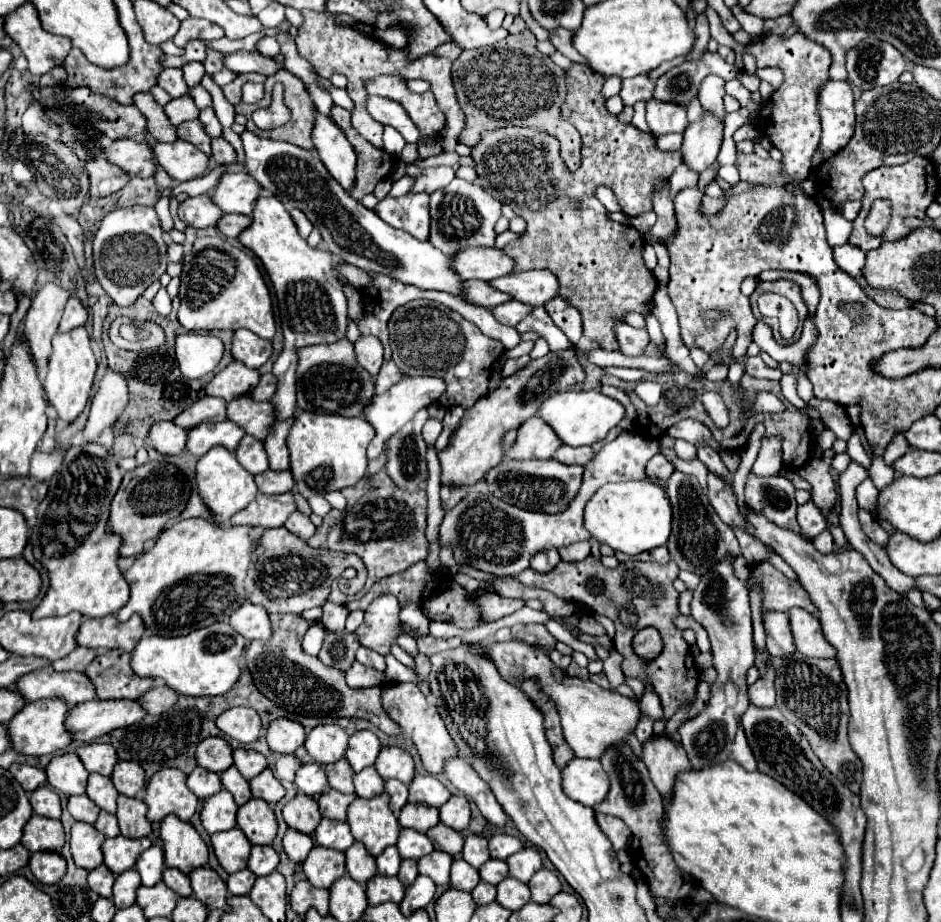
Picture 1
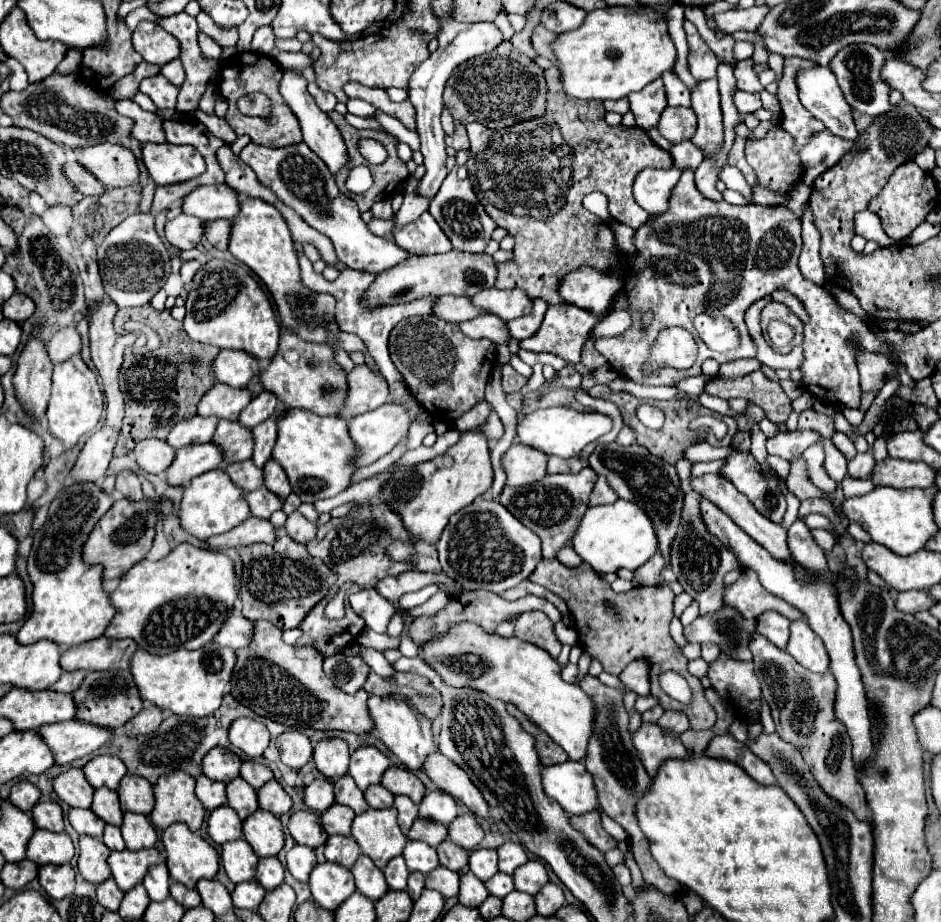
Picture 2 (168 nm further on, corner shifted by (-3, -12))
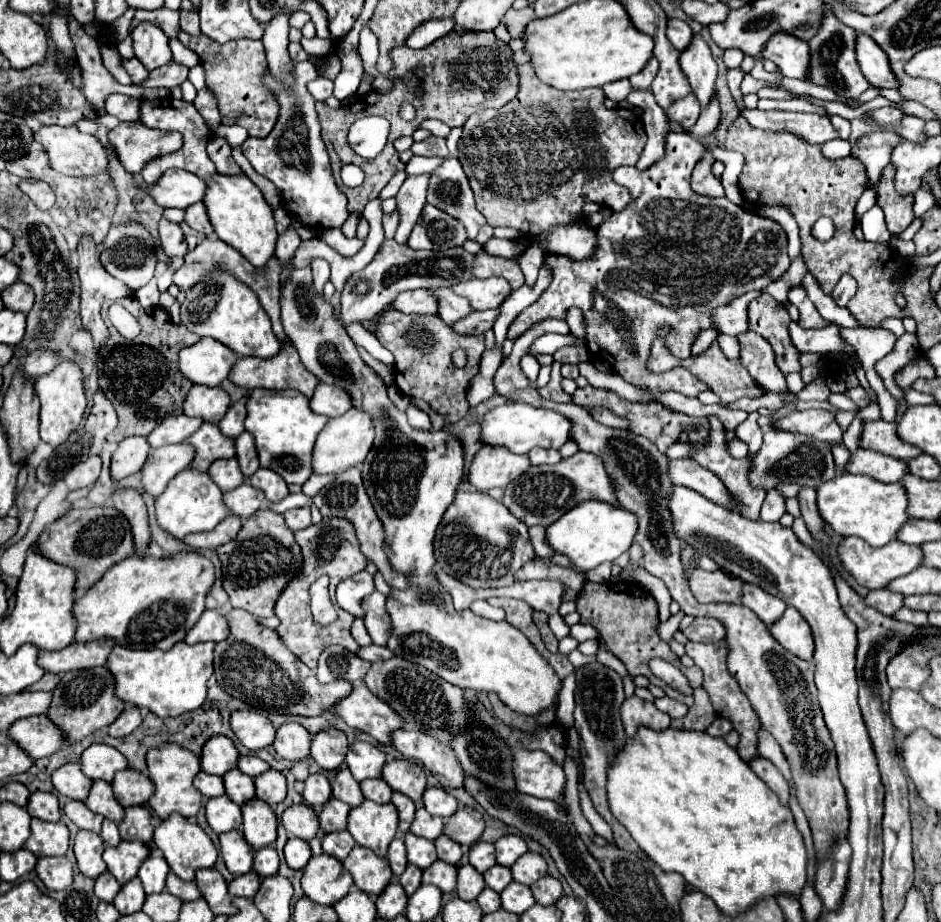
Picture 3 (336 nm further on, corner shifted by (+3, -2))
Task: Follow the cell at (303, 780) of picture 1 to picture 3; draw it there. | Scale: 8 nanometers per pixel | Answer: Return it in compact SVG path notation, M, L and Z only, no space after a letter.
M312 774L306 780L302 796L312 808L322 808L332 798L332 786L324 774Z

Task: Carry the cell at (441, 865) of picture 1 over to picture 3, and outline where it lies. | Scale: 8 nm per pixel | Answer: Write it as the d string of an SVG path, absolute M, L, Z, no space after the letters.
M436 860L430 868L424 870L422 884L434 884L442 892L452 892L456 888L456 866Z

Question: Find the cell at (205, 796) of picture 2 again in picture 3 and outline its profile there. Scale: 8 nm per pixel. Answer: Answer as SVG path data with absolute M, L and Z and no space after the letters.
M198 772L194 778L194 786L206 796L206 798L214 798L214 796L222 796L226 792L222 776L210 776L206 772Z

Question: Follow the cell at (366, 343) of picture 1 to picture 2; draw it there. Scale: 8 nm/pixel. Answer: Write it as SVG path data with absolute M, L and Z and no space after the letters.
M356 364L348 374L348 398L340 410L340 418L354 418L358 414L376 410L388 402L388 386L382 374L374 372L368 364Z

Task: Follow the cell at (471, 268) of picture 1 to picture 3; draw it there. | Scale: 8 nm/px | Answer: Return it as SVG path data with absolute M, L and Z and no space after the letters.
M384 240L374 260L364 270L352 274L346 280L340 296L340 320L344 324L362 324L378 316L404 290L440 288L468 280L472 278L472 262L474 254L468 254L464 248L452 248L446 252L412 250L410 246L402 246L396 240Z

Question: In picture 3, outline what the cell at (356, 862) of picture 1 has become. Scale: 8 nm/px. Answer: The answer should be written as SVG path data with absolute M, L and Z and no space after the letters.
M356 846L350 852L350 856L344 860L344 866L352 874L356 888L364 890L370 896L382 894L394 878L388 858L380 858L362 846Z

